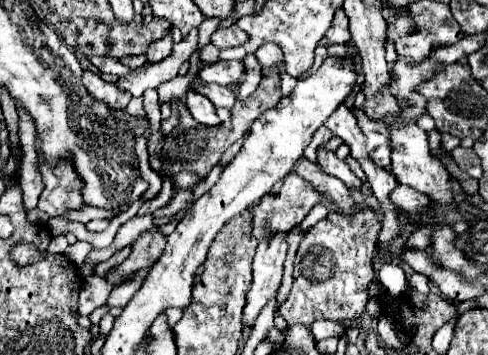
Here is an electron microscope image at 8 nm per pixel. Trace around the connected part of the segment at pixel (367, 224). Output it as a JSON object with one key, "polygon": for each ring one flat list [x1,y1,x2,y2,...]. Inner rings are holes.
{"polygon":[[361,208,355,216,347,216,341,212,329,212,329,216,317,222,305,234,303,242,299,244,297,258,295,258,295,282,287,302,279,308,281,316,287,320,289,326,303,324,311,328,317,320,337,320,337,322,359,322,365,312,365,304,369,300,369,284,373,280,373,252,377,234,381,230,379,218,369,208]]}

